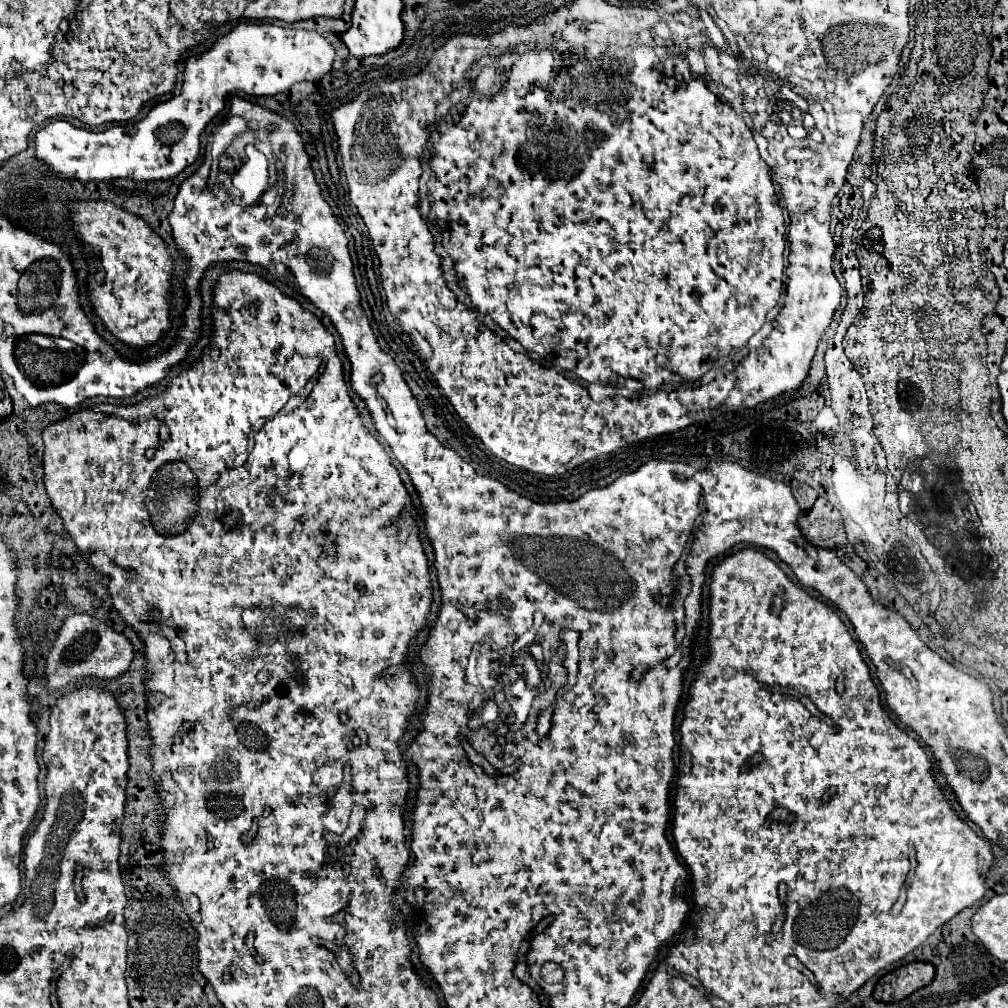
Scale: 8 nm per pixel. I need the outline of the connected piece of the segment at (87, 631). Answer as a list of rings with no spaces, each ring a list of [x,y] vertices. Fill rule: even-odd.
[[[75,614],[65,620],[59,638],[55,640],[49,656],[47,656],[47,686],[51,690],[61,690],[81,678],[97,676],[97,678],[115,678],[123,674],[133,660],[133,646],[127,642],[127,638],[97,618],[89,614]]]

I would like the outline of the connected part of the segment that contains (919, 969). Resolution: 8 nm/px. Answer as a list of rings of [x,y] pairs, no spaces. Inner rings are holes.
[[[913,962],[907,966],[899,966],[893,972],[879,978],[873,998],[881,1002],[897,1002],[911,992],[931,984],[935,978],[935,966],[927,962]]]

